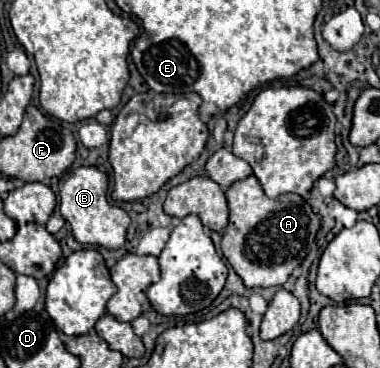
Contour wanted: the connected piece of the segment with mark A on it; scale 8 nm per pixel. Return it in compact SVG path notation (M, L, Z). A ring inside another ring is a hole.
M248 176L232 184L226 190L226 200L230 208L230 222L222 234L222 254L248 290L282 286L316 242L320 216L312 212L310 204L298 194L284 194L278 196L278 200L268 198L256 176Z

